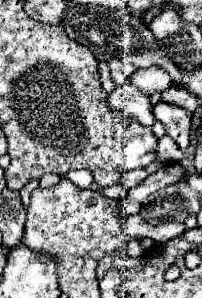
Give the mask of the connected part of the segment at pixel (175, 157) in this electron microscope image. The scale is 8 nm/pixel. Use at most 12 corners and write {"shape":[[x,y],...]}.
{"shape":[[169,136],[159,138],[159,162],[179,162],[183,152]]}

